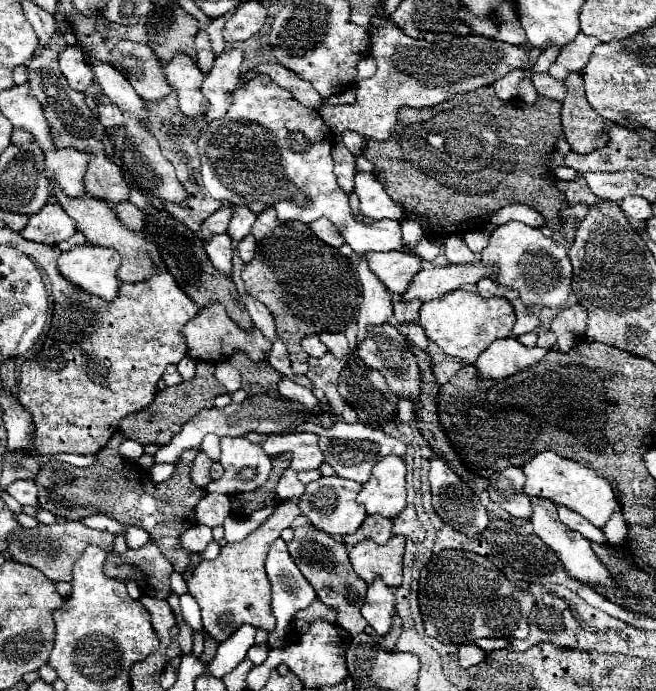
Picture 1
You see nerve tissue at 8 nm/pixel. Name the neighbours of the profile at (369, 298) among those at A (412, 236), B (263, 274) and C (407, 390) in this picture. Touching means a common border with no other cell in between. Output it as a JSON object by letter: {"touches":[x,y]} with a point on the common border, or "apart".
{"A":"apart","B":{"touches":[361,288]},"C":{"touches":[378,326]}}

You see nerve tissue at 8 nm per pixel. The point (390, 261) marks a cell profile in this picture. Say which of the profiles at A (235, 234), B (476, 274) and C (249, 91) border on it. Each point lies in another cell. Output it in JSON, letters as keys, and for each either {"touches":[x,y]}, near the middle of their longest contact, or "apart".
{"A":"apart","B":{"touches":[408,282]},"C":{"touches":[385,251]}}

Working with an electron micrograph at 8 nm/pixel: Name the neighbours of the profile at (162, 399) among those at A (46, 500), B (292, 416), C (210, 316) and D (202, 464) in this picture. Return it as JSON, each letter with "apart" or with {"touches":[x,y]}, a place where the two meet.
{"A":{"touches":[122,433]},"B":{"touches":[184,424]},"C":{"touches":[207,362]},"D":"apart"}

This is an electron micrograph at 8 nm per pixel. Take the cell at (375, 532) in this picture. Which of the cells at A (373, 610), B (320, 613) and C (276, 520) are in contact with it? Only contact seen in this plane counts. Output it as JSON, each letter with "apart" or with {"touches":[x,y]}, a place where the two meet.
{"A":"apart","B":"apart","C":"apart"}

